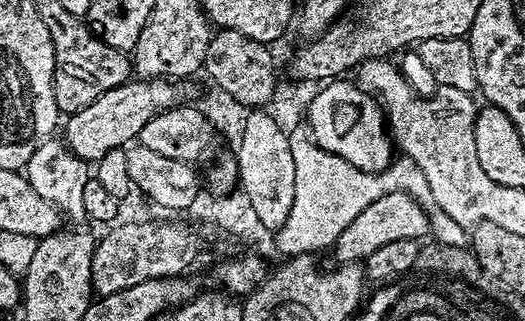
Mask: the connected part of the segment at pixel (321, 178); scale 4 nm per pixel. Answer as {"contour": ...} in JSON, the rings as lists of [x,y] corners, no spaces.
{"contour":[[[290,138],[291,157],[295,161],[295,177],[300,184],[297,200],[291,205],[291,213],[287,213],[287,221],[275,232],[275,239],[281,247],[293,247],[293,255],[316,252],[316,247],[329,248],[336,244],[337,238],[363,213],[371,201],[379,201],[387,193],[406,191],[417,199],[424,200],[429,195],[429,186],[421,170],[408,157],[398,158],[390,162],[384,171],[361,171],[355,165],[339,155],[324,151],[313,142],[312,138]]]}

